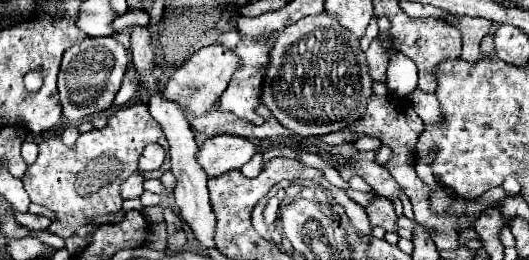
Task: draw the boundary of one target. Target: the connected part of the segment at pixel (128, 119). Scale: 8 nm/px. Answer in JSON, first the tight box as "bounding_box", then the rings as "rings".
{"bounding_box":[21,103,169,239],"rings":[[[141,103],[121,107],[103,129],[93,129],[81,133],[75,147],[63,145],[61,137],[49,137],[41,143],[39,157],[33,165],[27,167],[27,173],[21,177],[25,191],[29,193],[31,201],[43,207],[49,207],[55,213],[55,219],[45,229],[53,235],[69,239],[75,235],[75,229],[81,225],[91,223],[95,215],[109,215],[121,211],[121,185],[123,181],[137,173],[137,161],[149,143],[159,143],[166,151],[165,163],[159,171],[145,171],[141,173],[143,179],[161,177],[169,171],[169,146],[163,131],[149,115]]]}

